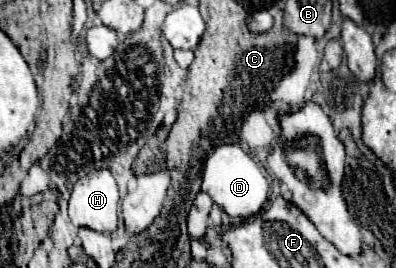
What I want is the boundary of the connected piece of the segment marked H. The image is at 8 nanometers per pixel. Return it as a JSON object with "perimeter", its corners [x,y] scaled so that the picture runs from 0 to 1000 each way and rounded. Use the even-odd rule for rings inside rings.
{"perimeter":[[[273,631],[202,660],[172,765],[192,847],[227,847],[258,869],[283,869],[298,847],[298,690]]]}

